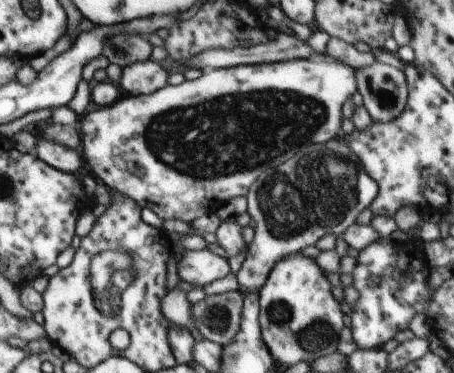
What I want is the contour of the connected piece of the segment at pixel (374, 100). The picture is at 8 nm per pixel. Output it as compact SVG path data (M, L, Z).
M374 60L370 65L356 68L357 91L362 94L364 107L374 122L386 123L404 111L408 101L408 88L405 73L392 65Z

